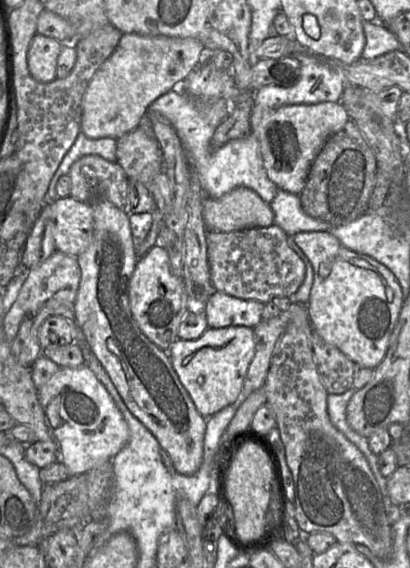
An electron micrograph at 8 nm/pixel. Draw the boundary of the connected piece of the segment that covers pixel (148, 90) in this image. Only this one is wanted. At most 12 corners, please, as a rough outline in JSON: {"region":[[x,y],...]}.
{"region":[[124,33],[88,83],[81,131],[117,140],[204,57]]}

